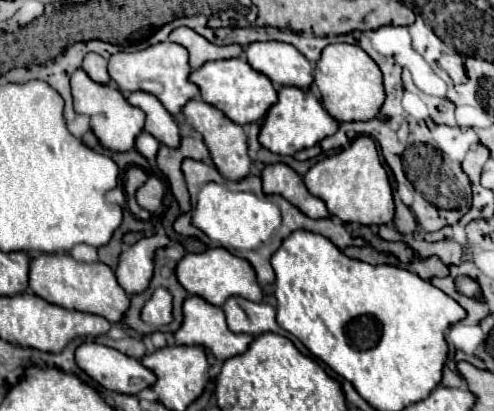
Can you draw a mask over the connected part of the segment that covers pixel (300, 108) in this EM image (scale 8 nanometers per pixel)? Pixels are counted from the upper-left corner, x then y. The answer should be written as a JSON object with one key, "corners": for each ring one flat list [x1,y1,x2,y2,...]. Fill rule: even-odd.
{"corners":[[283,86,277,92,277,102,269,108,263,118,263,126,259,132,259,142,263,148,275,154,295,154,297,150,311,148,315,142,335,134,337,122,327,114,321,102,313,96,311,90,303,90,297,86]]}

